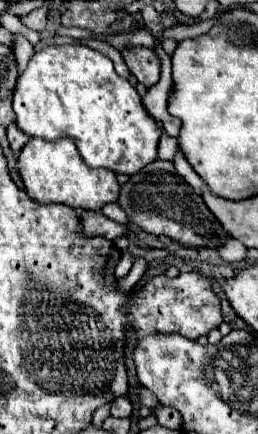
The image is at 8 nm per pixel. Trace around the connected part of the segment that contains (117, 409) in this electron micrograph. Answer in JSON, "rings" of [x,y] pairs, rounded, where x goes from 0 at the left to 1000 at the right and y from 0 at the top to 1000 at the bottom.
{"rings":[[[457,915],[426,933],[426,956],[434,961],[504,961],[512,952],[512,929],[488,915]]]}

